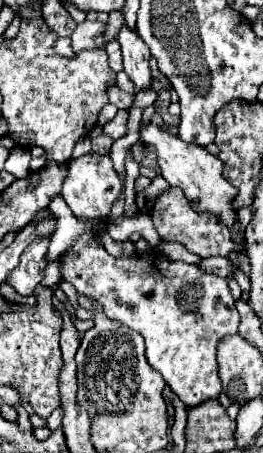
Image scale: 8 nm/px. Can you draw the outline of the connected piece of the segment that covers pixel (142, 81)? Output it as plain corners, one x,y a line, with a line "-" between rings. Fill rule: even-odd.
127,26
119,30
117,40
123,50
123,70
129,74
131,82
135,84
135,92
151,88
151,68
149,68
151,52
145,46
145,42

